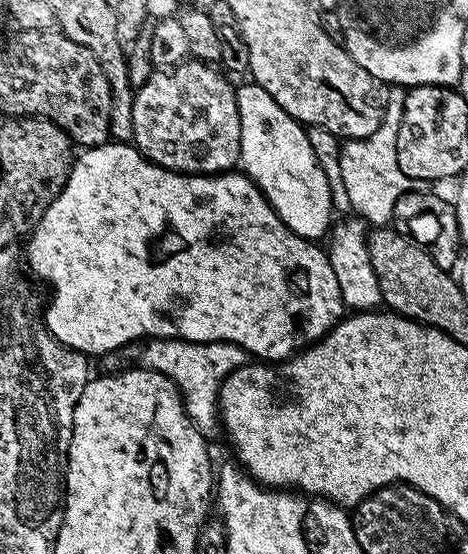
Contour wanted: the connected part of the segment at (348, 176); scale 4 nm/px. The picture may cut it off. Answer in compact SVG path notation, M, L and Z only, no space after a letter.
M385 115L381 125L377 125L377 133L364 139L346 140L339 148L341 181L345 183L351 211L364 223L376 228L391 223L397 197L401 197L409 189L409 180L397 165L397 129L400 125L400 115L395 115L395 119L391 119L391 115Z

